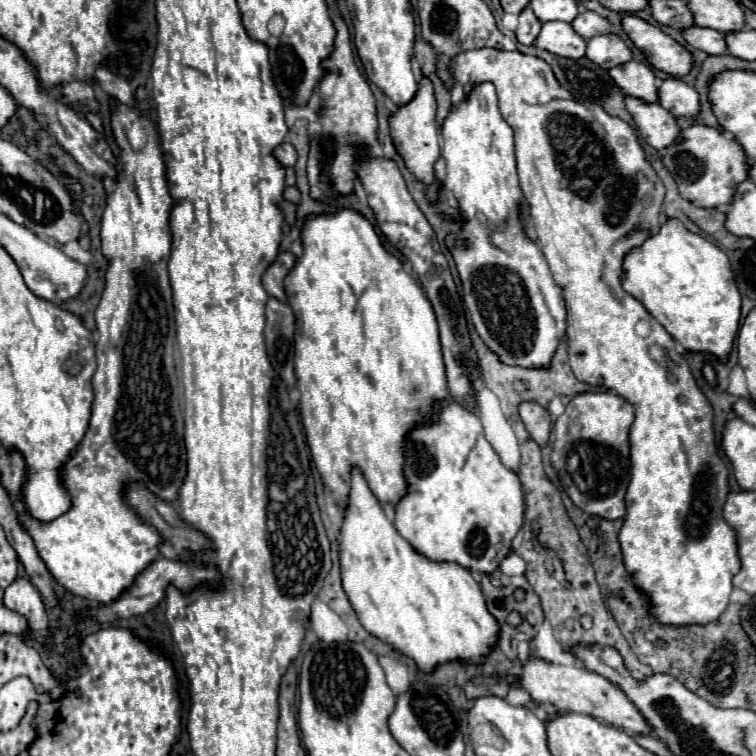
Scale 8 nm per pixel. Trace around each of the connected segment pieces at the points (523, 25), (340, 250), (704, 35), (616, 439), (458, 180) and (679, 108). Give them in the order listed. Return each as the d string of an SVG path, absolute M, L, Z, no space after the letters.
M526 7L522 13L520 13L520 25L518 25L518 31L516 31L516 37L522 45L534 45L536 41L536 35L540 33L540 27L542 23L536 19L534 11L530 7Z
M342 209L328 215L310 215L304 231L302 231L302 243L304 243L304 255L296 261L294 269L286 277L286 293L288 293L288 305L292 307L296 315L296 355L294 355L294 369L300 389L300 413L302 413L302 425L306 431L306 443L310 447L312 461L322 477L322 483L328 485L336 505L340 511L348 507L348 493L350 493L350 471L358 467L368 481L370 491L380 501L380 505L388 503L396 507L396 503L406 495L408 483L404 479L404 435L432 411L432 403L436 399L450 399L448 387L446 387L446 373L444 373L444 361L442 361L442 349L438 339L438 323L436 315L432 311L430 301L426 299L422 287L412 277L412 273L394 257L390 255L376 235L374 227L356 211Z
M694 25L690 29L684 29L684 39L692 47L696 47L708 55L724 55L728 51L728 47L724 43L724 33L714 31L714 29Z
M586 391L574 395L572 401L566 405L562 417L558 417L554 431L554 447L552 447L552 467L556 469L560 483L568 497L574 501L576 507L590 515L600 515L606 519L620 519L626 513L624 495L630 479L630 445L628 433L634 421L634 407L624 401L620 395L612 395L610 391Z
M480 83L468 91L456 107L452 107L442 123L442 155L446 161L446 181L444 187L450 189L460 205L460 211L468 217L462 223L460 237L466 239L464 247L454 247L458 235L448 235L446 243L454 255L460 279L464 303L470 311L472 323L484 343L508 365L524 367L546 367L566 335L566 307L560 295L560 287L554 283L550 267L540 251L540 247L526 239L522 233L528 221L528 207L520 191L516 161L514 161L514 139L512 129L502 119L496 101L496 89L492 83Z
M668 77L658 89L658 103L676 117L694 119L700 113L700 97L696 89L682 79Z

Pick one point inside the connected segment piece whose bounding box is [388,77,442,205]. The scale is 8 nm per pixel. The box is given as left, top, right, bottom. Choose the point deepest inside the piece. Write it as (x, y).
(413, 128)

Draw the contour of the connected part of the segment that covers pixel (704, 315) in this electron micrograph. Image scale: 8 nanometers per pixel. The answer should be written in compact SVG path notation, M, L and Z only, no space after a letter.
M668 219L656 235L650 235L640 247L634 247L624 255L622 263L622 287L626 293L634 295L648 313L688 351L706 351L716 355L720 361L726 361L734 337L740 327L740 303L742 297L734 283L734 275L728 263L728 257L714 243L704 237L690 233L678 219Z

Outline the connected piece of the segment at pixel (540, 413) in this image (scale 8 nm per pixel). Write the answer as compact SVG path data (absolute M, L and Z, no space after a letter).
M520 403L518 407L518 413L520 413L520 419L524 421L526 425L526 431L530 433L530 437L540 445L544 447L550 439L550 415L546 413L546 409L538 403Z

